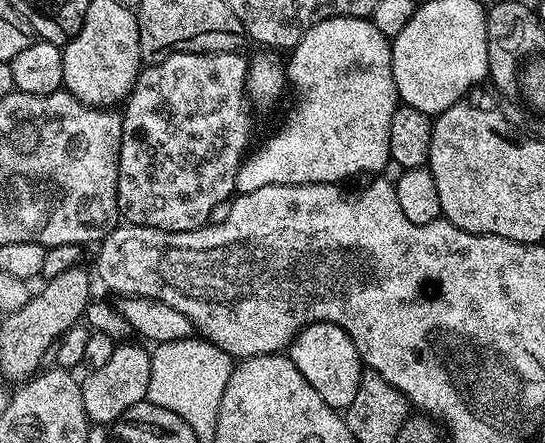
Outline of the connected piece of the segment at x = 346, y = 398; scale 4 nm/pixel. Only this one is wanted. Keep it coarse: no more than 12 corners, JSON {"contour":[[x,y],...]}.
{"contour":[[313,321],[290,358],[326,405],[347,409],[362,374],[354,341]]}

